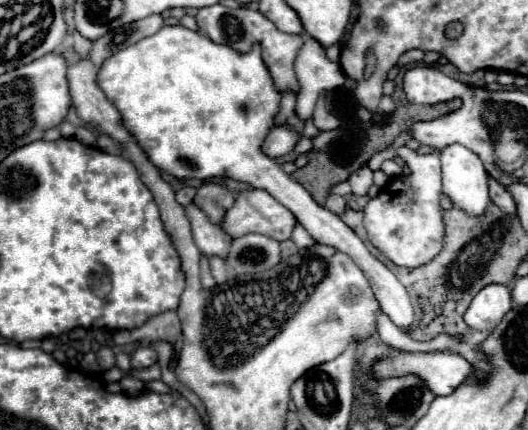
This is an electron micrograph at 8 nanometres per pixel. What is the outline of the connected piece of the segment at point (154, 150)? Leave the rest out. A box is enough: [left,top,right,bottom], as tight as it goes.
[97,25,413,329]

